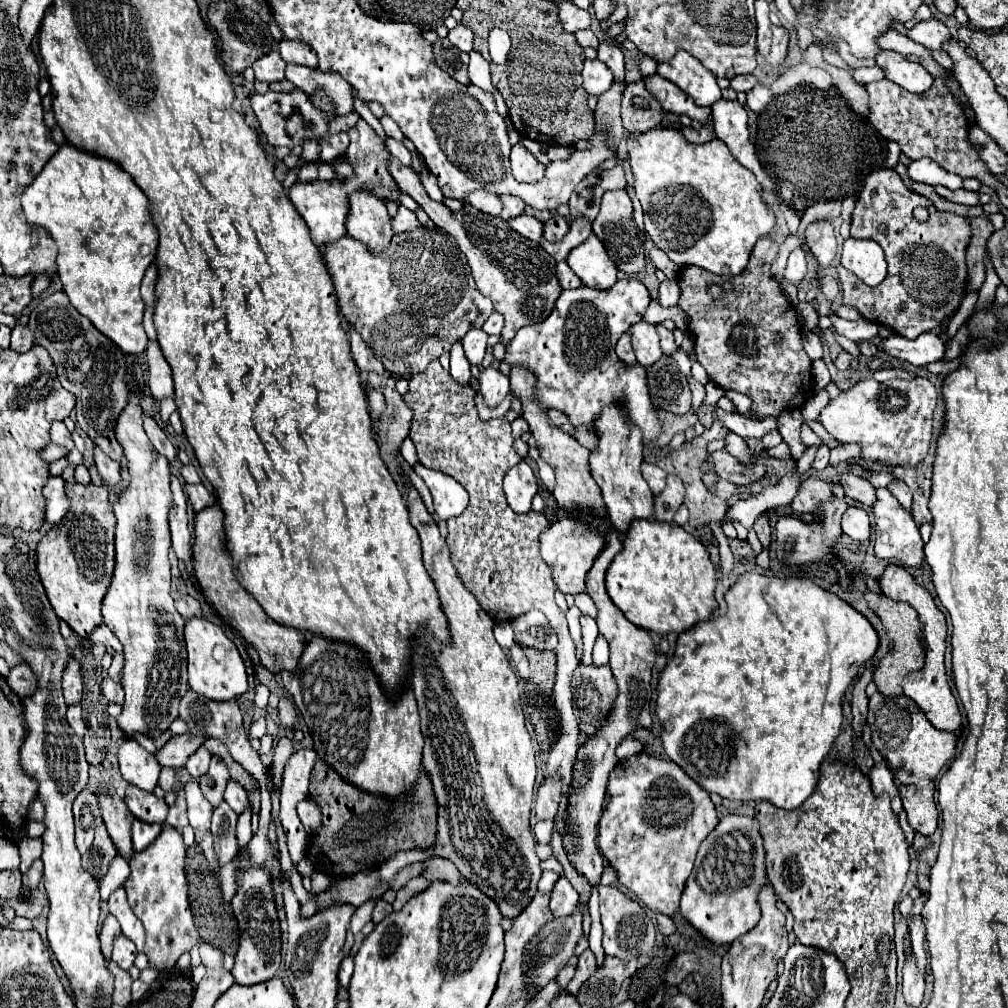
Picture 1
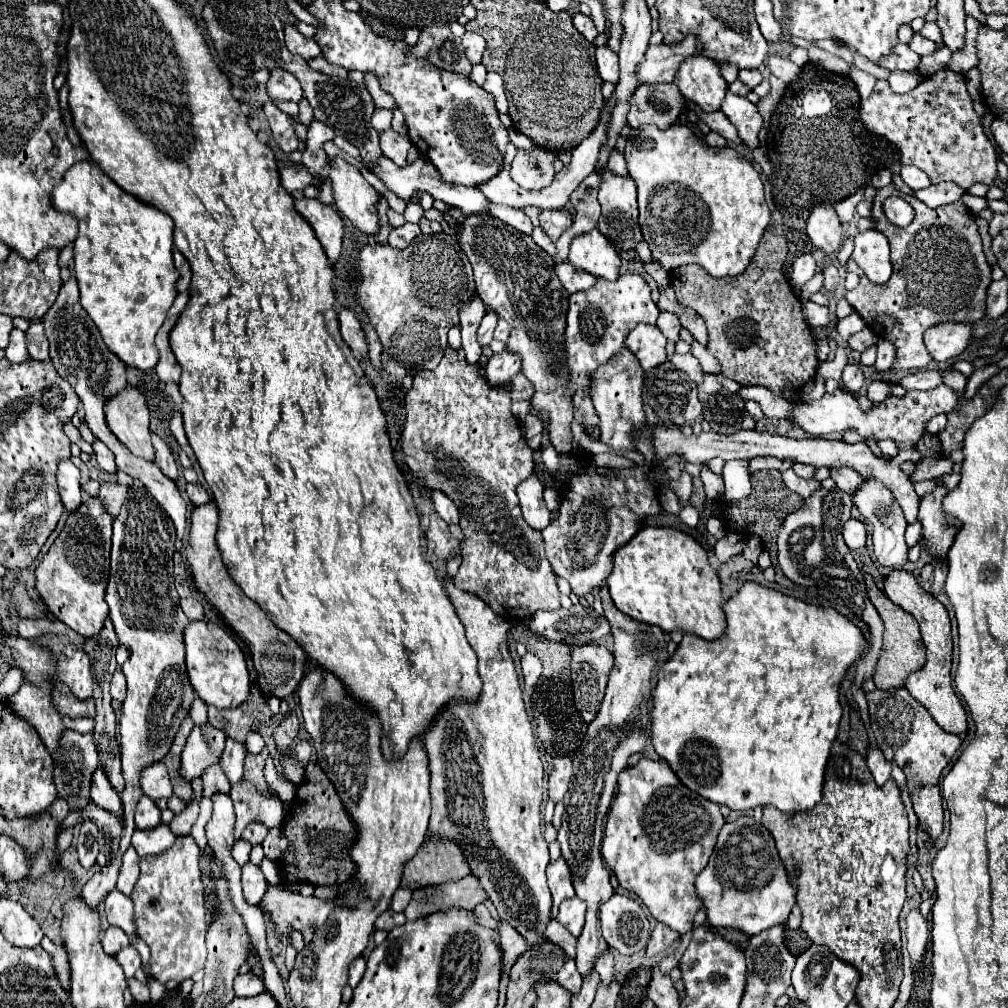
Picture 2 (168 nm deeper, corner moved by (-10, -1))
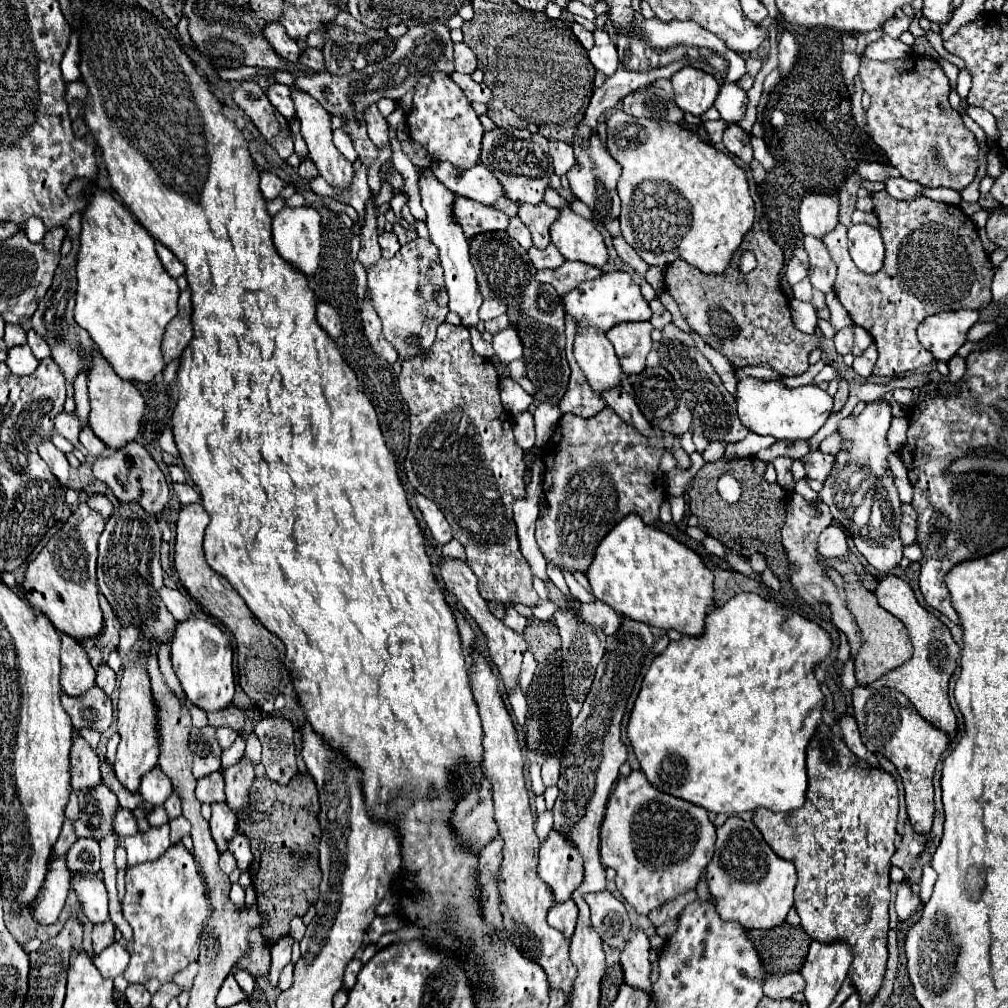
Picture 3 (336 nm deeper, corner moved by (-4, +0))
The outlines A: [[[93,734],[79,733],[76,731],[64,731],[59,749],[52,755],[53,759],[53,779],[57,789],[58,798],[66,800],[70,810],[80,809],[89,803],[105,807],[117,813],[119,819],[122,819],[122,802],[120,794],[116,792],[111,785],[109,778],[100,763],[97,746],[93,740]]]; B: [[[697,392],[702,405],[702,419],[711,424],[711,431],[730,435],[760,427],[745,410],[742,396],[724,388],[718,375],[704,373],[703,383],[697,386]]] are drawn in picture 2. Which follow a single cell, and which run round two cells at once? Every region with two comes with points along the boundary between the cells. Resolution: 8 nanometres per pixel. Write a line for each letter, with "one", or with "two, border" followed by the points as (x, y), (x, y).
A: two, border (99, 762), (90, 778), (88, 796), (91, 801)
B: one

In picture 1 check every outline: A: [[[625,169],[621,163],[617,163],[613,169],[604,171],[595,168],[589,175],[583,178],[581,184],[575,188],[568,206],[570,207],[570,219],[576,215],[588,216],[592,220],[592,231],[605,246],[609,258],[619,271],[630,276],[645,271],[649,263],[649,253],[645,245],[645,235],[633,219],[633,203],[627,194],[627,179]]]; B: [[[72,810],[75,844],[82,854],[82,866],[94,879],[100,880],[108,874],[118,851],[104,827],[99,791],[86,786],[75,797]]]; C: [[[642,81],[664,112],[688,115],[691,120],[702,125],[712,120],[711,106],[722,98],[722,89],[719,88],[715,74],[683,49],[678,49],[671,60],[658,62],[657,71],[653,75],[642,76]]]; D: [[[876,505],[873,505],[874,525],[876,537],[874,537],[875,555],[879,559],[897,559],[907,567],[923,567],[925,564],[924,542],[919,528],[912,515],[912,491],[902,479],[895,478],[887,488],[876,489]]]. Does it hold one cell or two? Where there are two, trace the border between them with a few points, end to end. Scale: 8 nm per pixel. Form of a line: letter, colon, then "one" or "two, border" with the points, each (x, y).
A: two, border (623, 189), (607, 190), (601, 196), (599, 210), (594, 220)
B: two, border (103, 826), (100, 825), (94, 830), (90, 847), (82, 854)
C: two, border (655, 72), (673, 82), (695, 103), (701, 106), (710, 106)
D: two, border (887, 488), (898, 501), (911, 512)

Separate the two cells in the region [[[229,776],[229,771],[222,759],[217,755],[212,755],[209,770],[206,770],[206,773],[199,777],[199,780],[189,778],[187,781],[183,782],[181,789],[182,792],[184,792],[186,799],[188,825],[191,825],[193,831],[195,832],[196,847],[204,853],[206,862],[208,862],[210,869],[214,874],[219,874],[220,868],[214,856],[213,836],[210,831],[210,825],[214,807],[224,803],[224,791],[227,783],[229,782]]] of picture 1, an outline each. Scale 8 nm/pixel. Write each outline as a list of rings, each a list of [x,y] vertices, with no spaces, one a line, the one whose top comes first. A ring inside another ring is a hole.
[[[212,755],[209,770],[199,777],[199,785],[205,799],[217,807],[224,803],[224,791],[230,779],[229,771],[222,759]]]
[[[189,778],[182,784],[181,790],[186,799],[188,825],[191,825],[195,832],[196,847],[204,853],[212,873],[219,874],[220,868],[214,856],[213,836],[210,831],[214,807],[205,799],[198,779]]]

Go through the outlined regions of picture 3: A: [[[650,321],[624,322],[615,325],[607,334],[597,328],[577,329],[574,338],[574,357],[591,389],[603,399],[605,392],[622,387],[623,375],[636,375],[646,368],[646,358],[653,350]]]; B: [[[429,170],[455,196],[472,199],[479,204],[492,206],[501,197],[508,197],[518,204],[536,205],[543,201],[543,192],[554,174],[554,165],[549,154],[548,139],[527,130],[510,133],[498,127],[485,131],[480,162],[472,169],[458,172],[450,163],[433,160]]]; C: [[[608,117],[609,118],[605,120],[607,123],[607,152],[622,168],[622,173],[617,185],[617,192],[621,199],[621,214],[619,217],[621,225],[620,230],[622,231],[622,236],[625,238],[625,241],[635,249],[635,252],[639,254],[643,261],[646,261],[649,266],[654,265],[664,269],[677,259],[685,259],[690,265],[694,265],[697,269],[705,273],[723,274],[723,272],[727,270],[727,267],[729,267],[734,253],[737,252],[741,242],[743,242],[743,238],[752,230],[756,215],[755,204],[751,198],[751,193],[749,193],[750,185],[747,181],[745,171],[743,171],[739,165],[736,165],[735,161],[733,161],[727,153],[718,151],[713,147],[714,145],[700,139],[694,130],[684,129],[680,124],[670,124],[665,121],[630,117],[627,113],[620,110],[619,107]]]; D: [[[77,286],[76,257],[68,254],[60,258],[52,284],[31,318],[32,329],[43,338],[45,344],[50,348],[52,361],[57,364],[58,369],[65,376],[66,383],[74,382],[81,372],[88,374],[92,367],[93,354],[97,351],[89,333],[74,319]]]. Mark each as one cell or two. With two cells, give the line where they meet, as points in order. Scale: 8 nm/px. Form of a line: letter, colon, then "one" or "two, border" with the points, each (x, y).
A: two, border (606, 334), (615, 354), (624, 373)
B: two, border (479, 162), (484, 164), (500, 182), (506, 196)
C: one
D: one

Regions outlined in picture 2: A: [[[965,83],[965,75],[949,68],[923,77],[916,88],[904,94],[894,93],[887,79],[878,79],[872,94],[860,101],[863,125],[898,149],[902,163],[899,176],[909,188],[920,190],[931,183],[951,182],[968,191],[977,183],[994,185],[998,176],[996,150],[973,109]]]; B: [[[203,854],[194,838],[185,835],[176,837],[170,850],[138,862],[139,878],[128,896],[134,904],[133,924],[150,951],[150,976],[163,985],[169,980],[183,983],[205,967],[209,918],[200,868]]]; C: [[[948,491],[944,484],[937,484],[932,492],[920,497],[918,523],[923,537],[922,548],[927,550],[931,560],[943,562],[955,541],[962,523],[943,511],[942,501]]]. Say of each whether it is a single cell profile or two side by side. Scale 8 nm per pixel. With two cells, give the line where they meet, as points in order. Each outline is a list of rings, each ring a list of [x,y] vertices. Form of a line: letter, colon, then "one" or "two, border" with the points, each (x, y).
A: two, border (902, 165), (911, 164), (918, 167), (931, 182)
B: one
C: one

